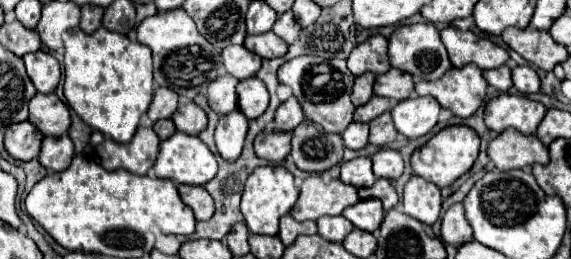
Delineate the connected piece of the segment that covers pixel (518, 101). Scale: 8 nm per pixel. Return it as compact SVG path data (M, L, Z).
M500 94L492 98L484 108L484 122L494 132L504 132L506 128L516 128L522 134L534 134L546 108L526 96Z

